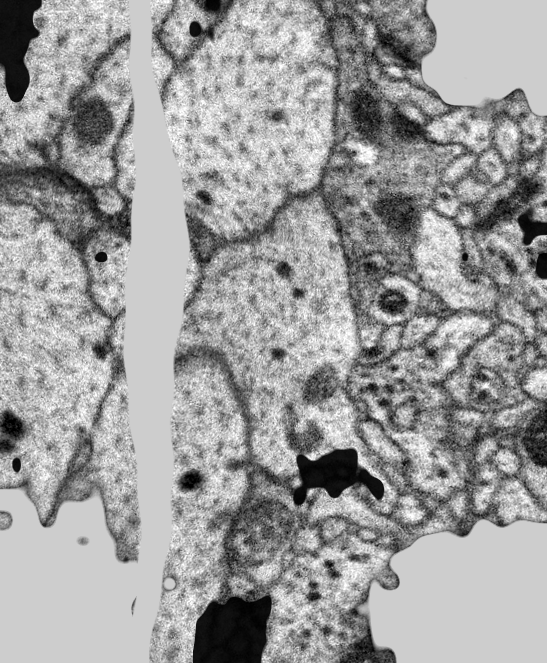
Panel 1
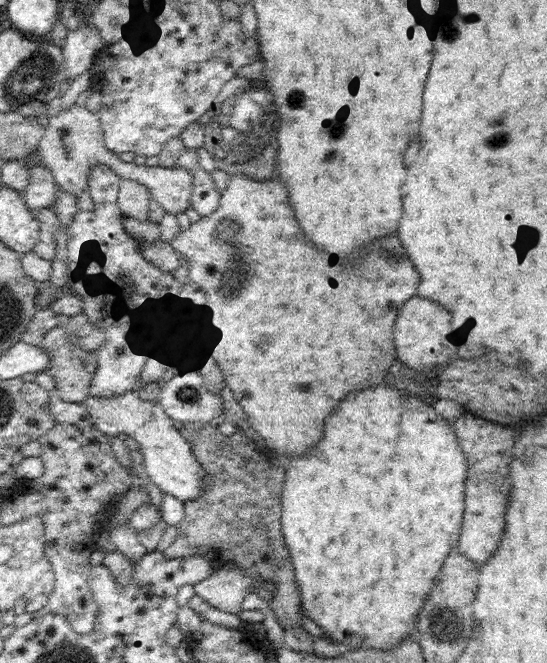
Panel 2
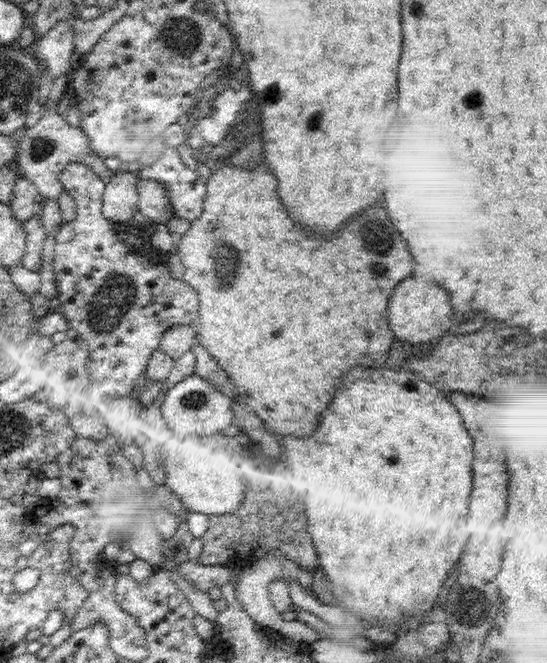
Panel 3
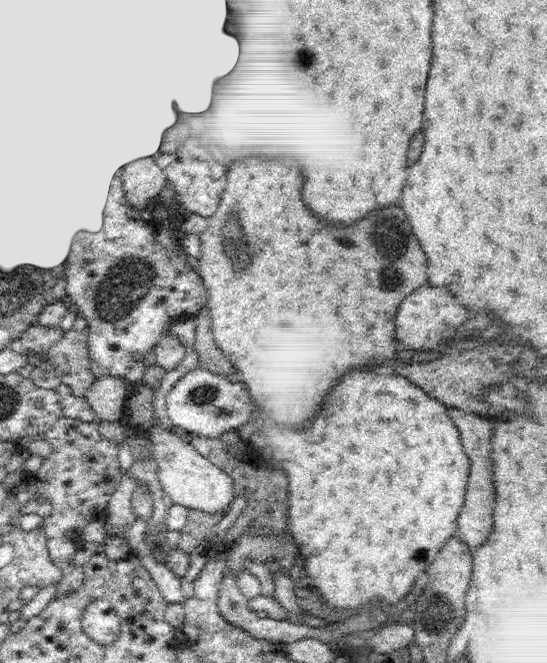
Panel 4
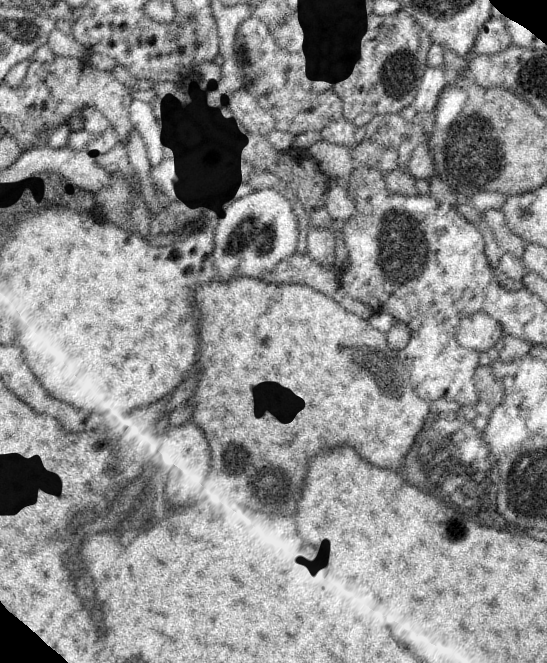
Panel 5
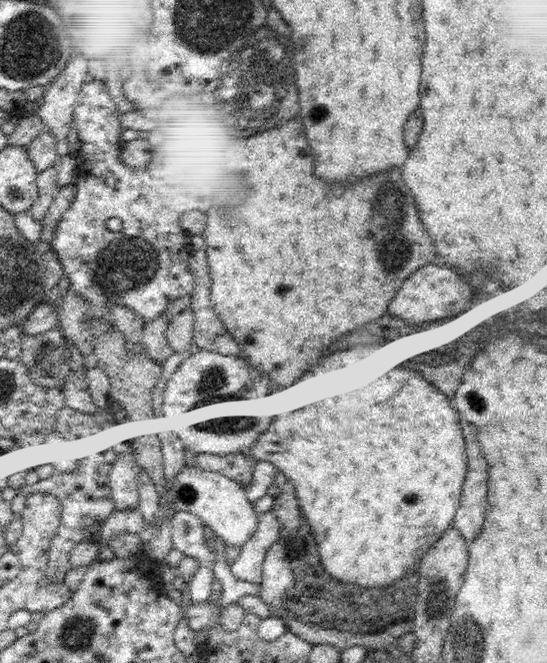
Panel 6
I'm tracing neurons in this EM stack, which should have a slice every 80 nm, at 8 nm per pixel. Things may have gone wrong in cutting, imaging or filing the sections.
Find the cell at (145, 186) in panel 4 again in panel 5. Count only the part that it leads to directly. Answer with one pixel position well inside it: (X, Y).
(479, 332)

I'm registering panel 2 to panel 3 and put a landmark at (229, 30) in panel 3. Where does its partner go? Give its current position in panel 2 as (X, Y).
(260, 30)

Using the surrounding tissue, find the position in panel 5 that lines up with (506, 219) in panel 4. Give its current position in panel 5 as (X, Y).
(212, 585)

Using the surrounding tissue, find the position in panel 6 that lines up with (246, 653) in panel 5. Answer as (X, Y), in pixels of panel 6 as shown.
(533, 141)

